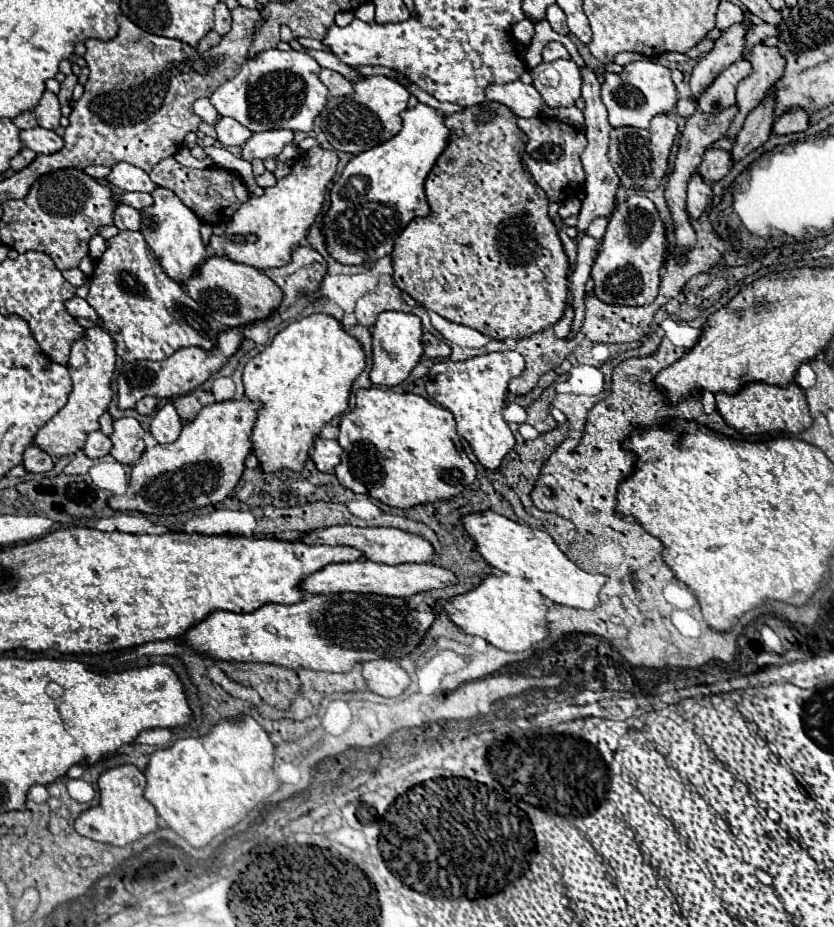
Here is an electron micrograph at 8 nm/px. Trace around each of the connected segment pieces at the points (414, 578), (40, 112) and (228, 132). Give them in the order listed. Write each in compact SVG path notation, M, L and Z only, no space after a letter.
M355 560L355 562L343 562L343 564L329 564L315 574L307 576L299 588L309 594L343 594L343 592L355 592L355 594L381 594L391 598L407 598L425 590L433 588L445 588L455 584L457 578L453 572L439 568L435 564L399 564L399 566L387 566L387 564L375 564L369 560Z
M49 90L43 92L41 102L35 108L35 116L37 116L39 126L43 126L43 128L53 130L53 128L59 126L61 110L59 110L59 100L57 100L57 96L53 92L49 92Z
M221 118L217 124L215 124L215 130L217 130L217 136L219 136L219 142L223 146L243 146L249 138L251 138L251 130L247 126L241 126L241 122L233 120L233 118Z

